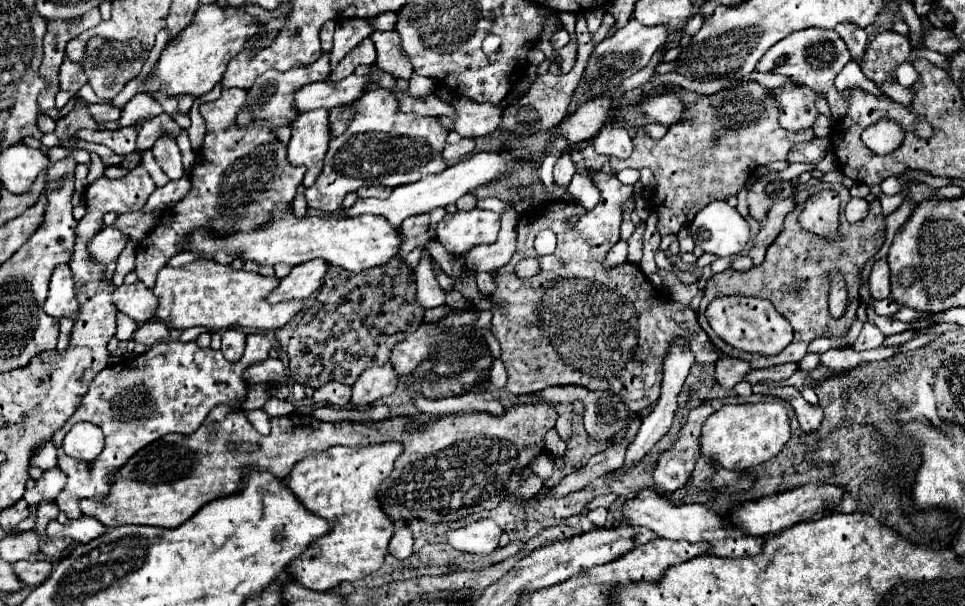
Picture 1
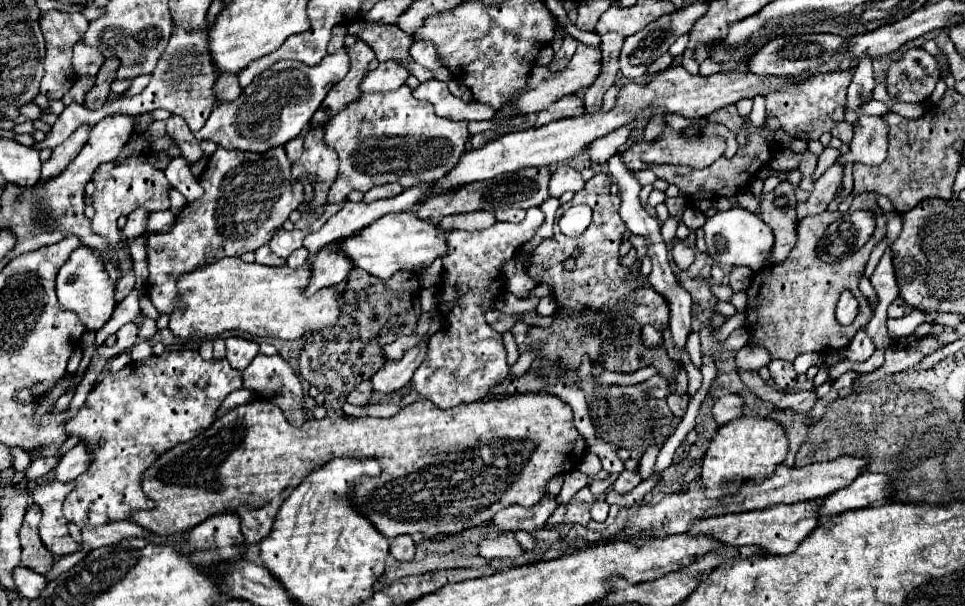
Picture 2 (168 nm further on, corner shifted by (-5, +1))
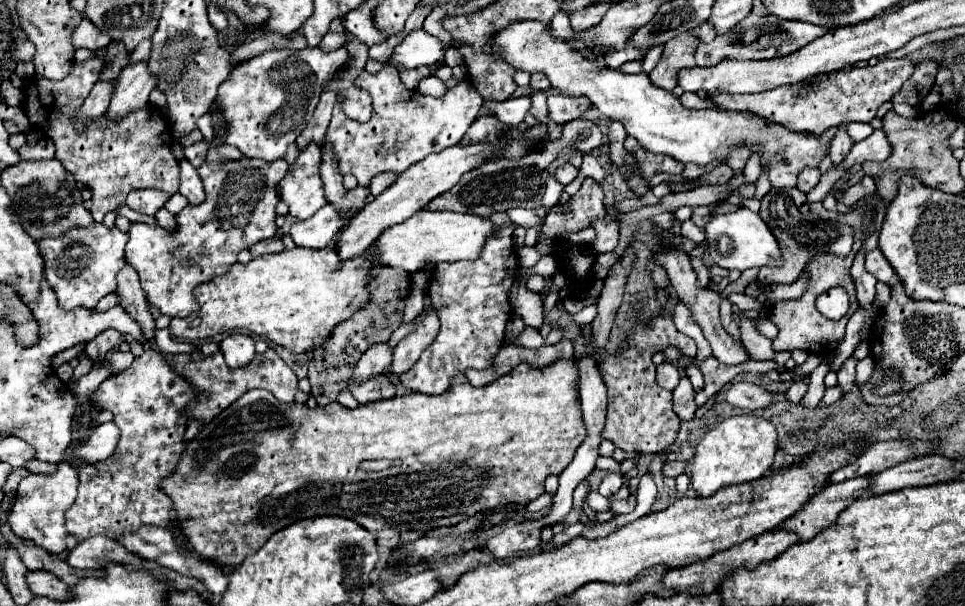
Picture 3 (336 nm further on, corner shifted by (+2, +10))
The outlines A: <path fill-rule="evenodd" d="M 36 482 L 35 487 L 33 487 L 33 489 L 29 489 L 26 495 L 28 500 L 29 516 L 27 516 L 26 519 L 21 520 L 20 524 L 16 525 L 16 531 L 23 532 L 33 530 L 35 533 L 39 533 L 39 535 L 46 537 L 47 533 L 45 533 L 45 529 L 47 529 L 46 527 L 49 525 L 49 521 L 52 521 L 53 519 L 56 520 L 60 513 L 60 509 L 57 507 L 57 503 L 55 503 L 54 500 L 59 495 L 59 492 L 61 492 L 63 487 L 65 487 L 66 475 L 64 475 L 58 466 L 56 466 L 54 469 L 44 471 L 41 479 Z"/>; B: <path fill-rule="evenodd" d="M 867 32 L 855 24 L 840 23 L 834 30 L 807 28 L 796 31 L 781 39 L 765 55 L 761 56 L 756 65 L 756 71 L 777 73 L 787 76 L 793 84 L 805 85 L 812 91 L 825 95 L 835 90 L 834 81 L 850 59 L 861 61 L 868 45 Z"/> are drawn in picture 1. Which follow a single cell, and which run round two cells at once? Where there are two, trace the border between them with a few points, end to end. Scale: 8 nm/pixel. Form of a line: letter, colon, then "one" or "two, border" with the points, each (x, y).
A: two, border (53, 500), (43, 500), (37, 506), (33, 529)
B: two, border (833, 30), (848, 49), (851, 58)

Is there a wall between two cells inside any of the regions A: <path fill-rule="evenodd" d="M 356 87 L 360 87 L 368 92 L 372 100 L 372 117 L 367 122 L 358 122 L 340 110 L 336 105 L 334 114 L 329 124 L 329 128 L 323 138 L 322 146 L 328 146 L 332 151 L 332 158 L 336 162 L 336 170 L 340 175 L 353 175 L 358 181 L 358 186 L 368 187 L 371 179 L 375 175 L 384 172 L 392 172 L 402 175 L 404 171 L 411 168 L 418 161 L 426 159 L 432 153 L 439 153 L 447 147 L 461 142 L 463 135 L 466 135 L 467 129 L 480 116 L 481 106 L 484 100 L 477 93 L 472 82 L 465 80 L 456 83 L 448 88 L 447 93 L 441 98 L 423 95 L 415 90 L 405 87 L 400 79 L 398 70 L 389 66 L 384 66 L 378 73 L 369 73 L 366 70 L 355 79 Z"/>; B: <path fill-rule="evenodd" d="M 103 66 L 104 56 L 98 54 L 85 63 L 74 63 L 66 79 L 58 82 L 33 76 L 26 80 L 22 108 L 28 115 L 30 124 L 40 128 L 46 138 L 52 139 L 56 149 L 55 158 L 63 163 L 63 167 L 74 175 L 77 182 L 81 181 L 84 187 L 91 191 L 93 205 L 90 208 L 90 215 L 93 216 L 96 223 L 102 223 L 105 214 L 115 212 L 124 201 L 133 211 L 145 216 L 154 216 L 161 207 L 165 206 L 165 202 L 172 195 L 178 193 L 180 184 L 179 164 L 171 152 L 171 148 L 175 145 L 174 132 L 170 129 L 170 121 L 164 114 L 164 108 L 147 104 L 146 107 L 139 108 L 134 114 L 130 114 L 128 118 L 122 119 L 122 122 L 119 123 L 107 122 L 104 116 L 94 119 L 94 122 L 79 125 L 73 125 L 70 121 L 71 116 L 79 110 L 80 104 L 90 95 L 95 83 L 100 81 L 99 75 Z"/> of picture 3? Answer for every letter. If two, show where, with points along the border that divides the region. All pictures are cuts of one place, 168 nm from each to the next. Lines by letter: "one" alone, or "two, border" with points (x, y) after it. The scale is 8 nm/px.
A: one
B: two, border (171, 196), (159, 190), (139, 187), (132, 190), (126, 196), (126, 200)

